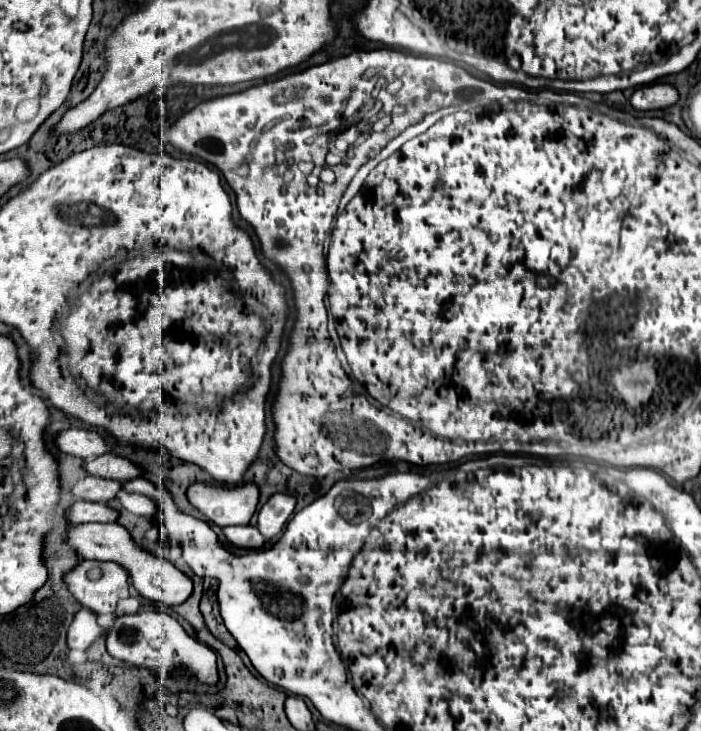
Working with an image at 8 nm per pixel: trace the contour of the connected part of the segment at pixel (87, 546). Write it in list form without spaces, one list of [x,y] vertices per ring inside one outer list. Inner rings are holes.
[[[116,522],[114,524],[78,524],[78,526],[72,526],[68,542],[86,560],[102,560],[102,562],[110,560],[110,562],[116,562],[116,564],[124,566],[132,576],[134,590],[142,598],[158,602],[164,608],[180,606],[192,594],[192,580],[184,572],[180,572],[172,562],[168,562],[168,560],[164,560],[160,556],[154,556],[148,550],[140,548],[132,540],[128,530],[124,526],[120,526],[120,524],[116,524]]]

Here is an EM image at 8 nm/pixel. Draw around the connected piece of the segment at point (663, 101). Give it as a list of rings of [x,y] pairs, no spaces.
[[[650,84],[650,86],[640,86],[632,94],[632,106],[636,110],[662,110],[670,108],[678,102],[680,94],[672,84]]]

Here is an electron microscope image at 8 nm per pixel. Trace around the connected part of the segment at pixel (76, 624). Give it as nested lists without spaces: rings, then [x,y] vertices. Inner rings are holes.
[[[82,608],[68,630],[68,648],[86,650],[98,636],[104,634],[104,628],[98,626],[96,614],[92,610]]]

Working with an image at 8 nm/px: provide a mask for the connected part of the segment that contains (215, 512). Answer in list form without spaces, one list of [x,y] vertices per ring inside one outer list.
[[[194,482],[188,488],[188,500],[206,516],[206,520],[220,528],[248,524],[256,512],[258,496],[260,490],[254,482],[244,482],[242,486],[212,486]]]

